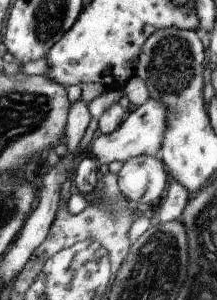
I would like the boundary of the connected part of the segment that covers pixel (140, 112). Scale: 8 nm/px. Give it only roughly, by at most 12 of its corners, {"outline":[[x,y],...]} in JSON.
{"outline":[[149,98],[110,134],[98,133],[99,163],[147,154],[160,160],[165,102]]}

